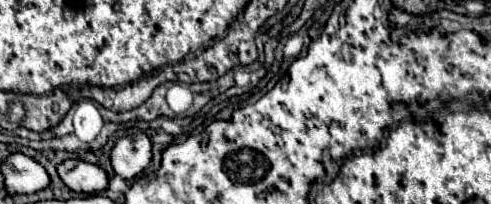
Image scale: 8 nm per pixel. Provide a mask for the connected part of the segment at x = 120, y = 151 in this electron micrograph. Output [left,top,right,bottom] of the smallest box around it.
[112,133,152,179]

